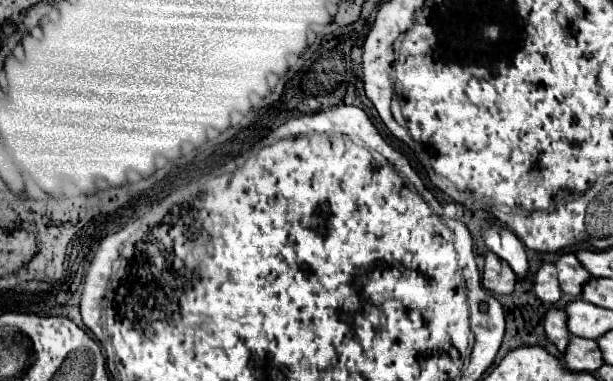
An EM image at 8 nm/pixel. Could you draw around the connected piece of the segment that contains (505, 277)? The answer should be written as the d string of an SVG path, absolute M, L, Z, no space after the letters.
M494 252L486 254L482 284L494 294L510 294L516 284L516 274L506 264L506 260L500 260L500 256L494 256Z

